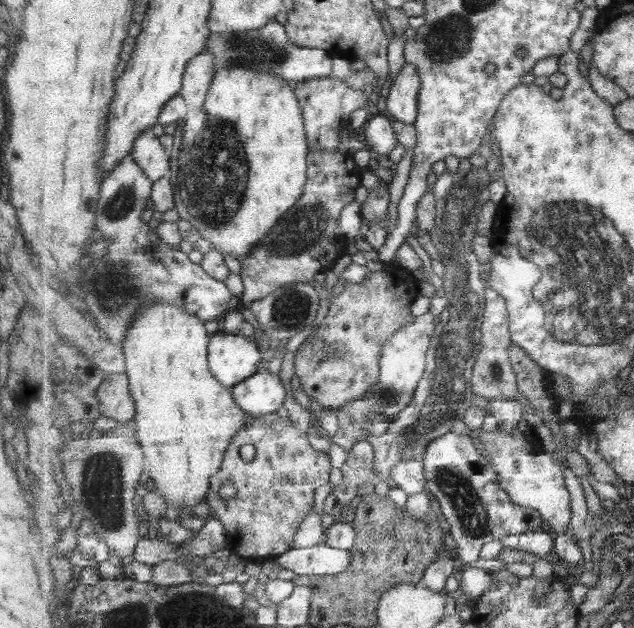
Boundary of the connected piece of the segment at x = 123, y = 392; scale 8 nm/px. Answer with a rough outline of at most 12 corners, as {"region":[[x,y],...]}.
{"region":[[126,373],[107,375],[97,395],[103,416],[135,420]]}

